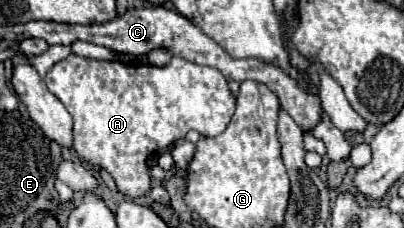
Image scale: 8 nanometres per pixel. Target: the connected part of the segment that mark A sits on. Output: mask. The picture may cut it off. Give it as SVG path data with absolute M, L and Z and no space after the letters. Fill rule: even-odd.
M70 54L44 76L48 90L66 106L74 118L72 148L80 160L92 166L106 168L114 178L118 190L128 198L144 196L150 190L148 162L158 152L164 152L176 140L182 140L188 130L198 130L202 136L218 136L226 130L234 116L236 102L228 90L228 82L220 70L200 66L174 56L168 66L134 66L124 62L100 62Z

